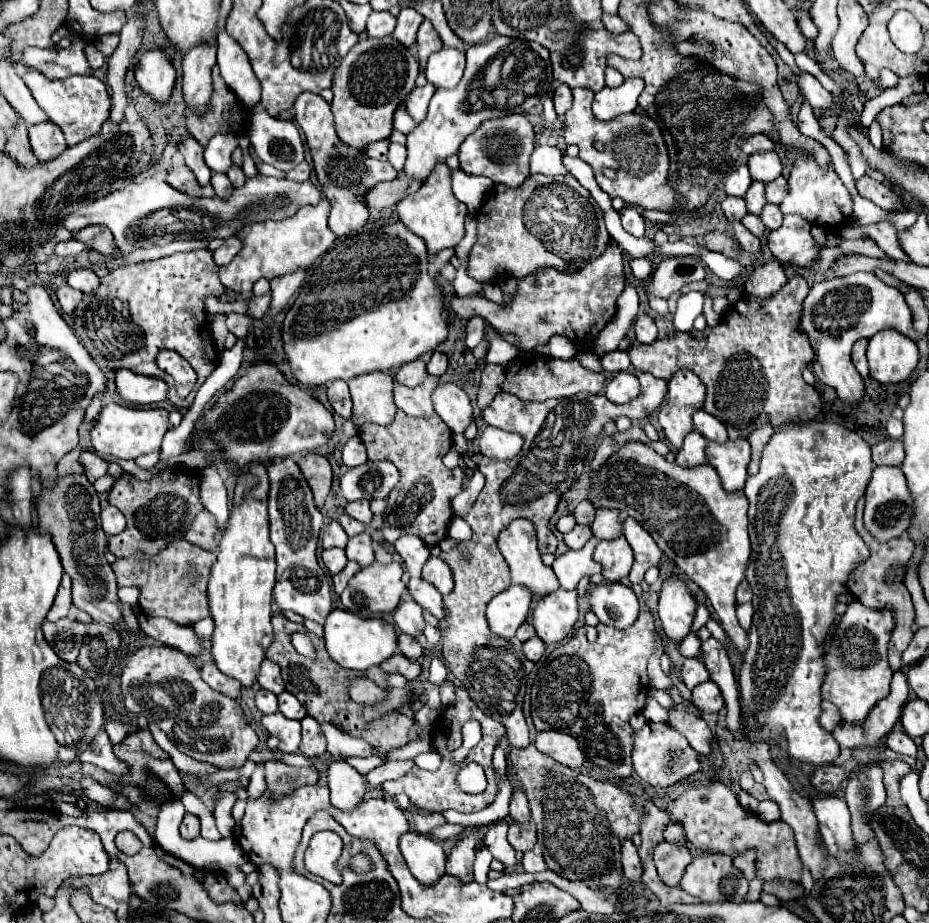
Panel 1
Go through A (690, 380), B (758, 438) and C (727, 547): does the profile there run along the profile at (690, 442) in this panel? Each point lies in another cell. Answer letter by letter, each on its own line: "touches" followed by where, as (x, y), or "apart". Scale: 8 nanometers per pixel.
A: touches (684, 437)
B: apart
C: touches (689, 466)

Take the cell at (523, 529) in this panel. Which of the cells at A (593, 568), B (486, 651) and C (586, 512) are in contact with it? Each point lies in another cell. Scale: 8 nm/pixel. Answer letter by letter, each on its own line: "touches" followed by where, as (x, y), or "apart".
A: touches (556, 575)
B: touches (501, 552)
C: apart

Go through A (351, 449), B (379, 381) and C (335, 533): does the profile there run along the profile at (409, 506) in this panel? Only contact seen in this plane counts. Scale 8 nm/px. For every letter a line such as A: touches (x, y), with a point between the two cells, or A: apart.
A: touches (364, 446)
B: touches (378, 423)
C: apart

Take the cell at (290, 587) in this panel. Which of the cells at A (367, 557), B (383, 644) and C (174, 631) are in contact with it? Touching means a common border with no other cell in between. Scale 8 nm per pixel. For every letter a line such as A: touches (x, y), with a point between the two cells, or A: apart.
A: apart
B: touches (327, 617)
C: apart

